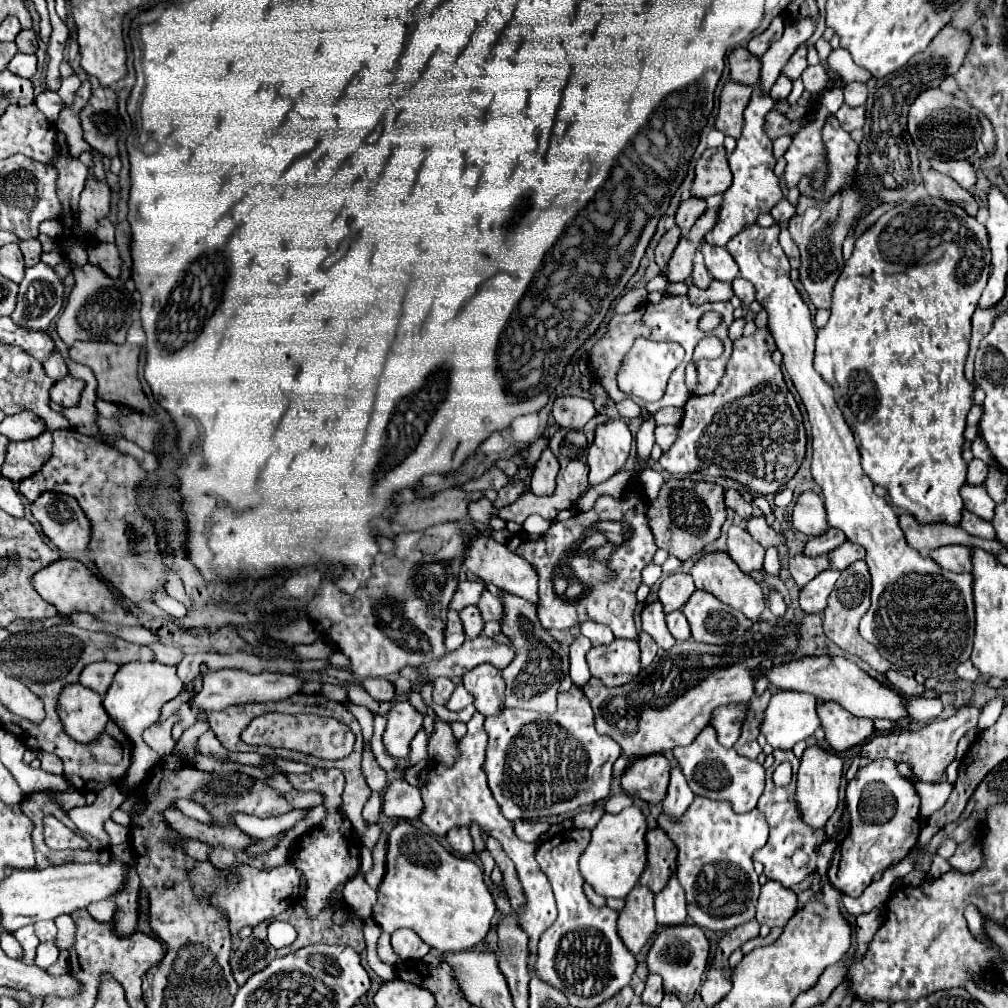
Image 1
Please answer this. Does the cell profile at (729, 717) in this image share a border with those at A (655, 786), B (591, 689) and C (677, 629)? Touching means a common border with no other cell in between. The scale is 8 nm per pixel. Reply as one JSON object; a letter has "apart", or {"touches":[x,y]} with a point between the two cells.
{"A":"apart","B":{"touches":[725,705]},"C":"apart"}

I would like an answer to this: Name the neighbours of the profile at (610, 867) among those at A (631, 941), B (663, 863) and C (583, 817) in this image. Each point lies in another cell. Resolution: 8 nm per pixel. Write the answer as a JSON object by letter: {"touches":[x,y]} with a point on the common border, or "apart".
{"A":{"touches":[631,890]},"B":{"touches":[647,856]},"C":{"touches":[599,821]}}

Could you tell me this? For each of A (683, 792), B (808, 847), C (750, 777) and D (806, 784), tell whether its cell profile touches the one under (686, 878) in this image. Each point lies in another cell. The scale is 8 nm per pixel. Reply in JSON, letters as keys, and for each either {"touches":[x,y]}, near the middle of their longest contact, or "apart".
{"A":{"touches":[680,814]},"B":{"touches":[768,832]},"C":{"touches":[725,801]},"D":"apart"}

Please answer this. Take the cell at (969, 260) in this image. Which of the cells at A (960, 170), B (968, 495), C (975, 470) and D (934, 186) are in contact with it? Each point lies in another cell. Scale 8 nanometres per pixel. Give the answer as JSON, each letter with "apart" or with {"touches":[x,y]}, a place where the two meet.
{"A":"apart","B":{"touches":[961,495]},"C":{"touches":[966,472]},"D":{"touches":[953,204]}}

